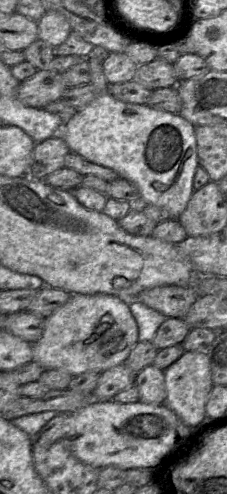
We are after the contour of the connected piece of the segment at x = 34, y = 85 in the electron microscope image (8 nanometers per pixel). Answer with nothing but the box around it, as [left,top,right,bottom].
[16,70,67,109]

